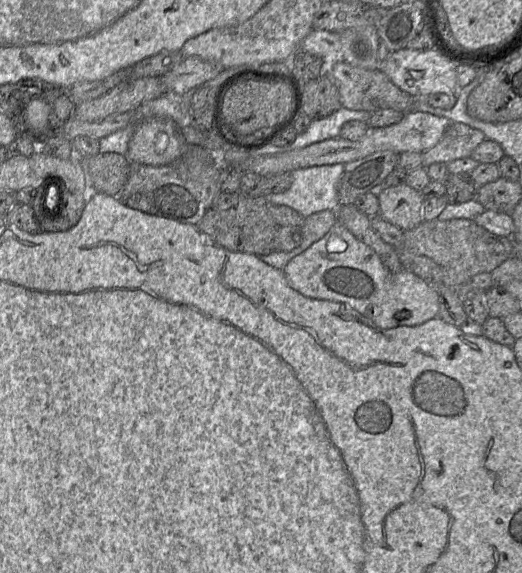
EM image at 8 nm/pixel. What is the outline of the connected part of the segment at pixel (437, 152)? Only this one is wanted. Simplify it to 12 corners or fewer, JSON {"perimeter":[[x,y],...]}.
{"perimeter":[[452,123],[423,153],[422,167],[470,157],[485,140],[480,130]]}

